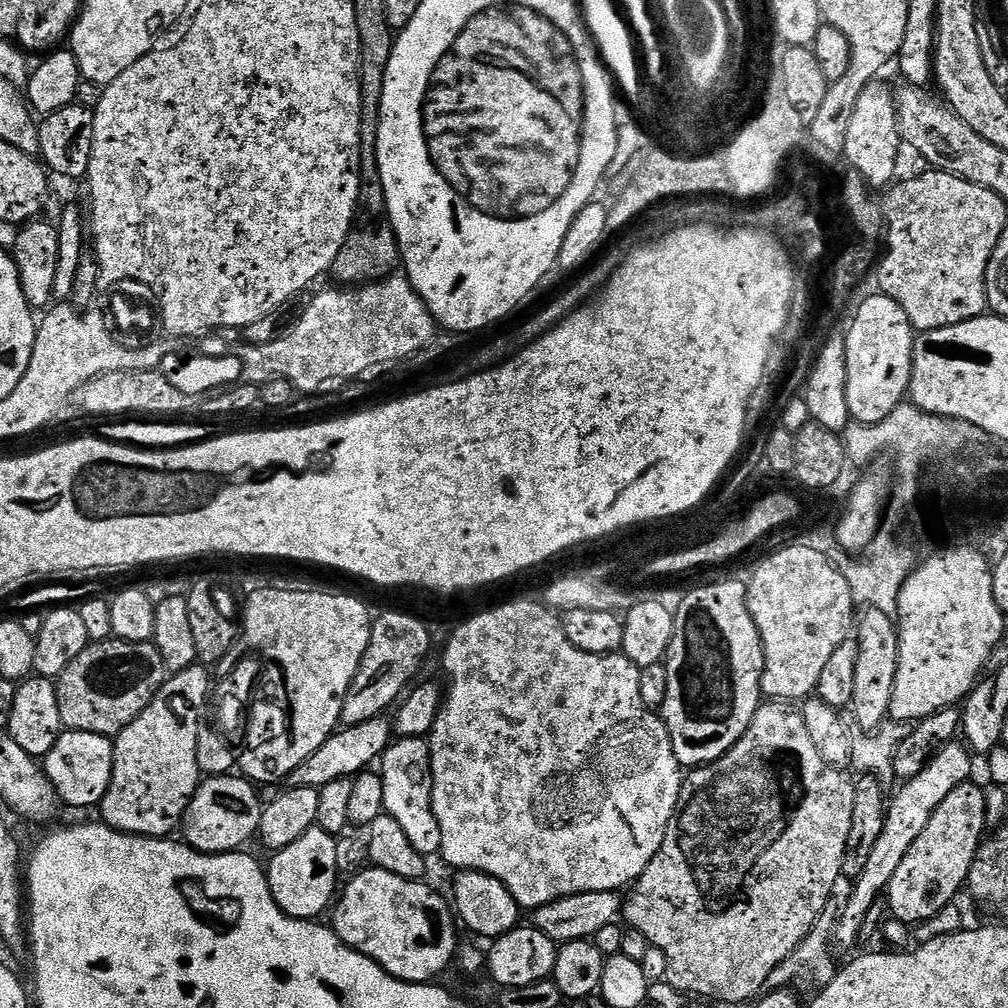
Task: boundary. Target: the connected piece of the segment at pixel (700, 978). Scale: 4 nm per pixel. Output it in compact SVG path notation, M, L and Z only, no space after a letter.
M764 702L754 714L746 734L722 758L701 768L693 768L687 773L680 786L680 797L666 838L654 854L650 866L631 885L622 904L622 920L631 931L646 934L649 945L662 950L668 959L668 969L664 980L681 994L705 996L708 1000L721 1000L724 1004L744 1004L755 1001L764 992L766 978L778 967L778 962L786 958L810 934L814 922L820 917L828 901L833 899L836 883L842 880L843 855L850 833L854 811L855 783L844 777L838 768L831 768L818 754L809 731L806 730L803 711L788 702Z

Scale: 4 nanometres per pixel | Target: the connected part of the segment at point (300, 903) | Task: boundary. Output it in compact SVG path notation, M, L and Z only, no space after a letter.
M317 826L306 830L298 842L290 842L290 846L282 851L271 853L272 861L266 864L270 894L287 916L293 916L295 920L315 921L324 911L329 911L338 892L336 879L340 876L340 852L336 843L337 837Z

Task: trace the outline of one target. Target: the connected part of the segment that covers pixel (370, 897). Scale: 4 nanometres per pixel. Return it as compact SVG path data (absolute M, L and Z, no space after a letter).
M371 866L365 868L365 872L358 873L345 888L343 885L331 913L331 927L340 941L368 956L376 964L382 965L396 980L404 980L407 984L427 984L435 981L435 976L442 975L447 970L448 963L451 960L453 963L458 956L458 920L449 901L445 897L444 901L428 882L398 878L398 874L390 874L390 870Z

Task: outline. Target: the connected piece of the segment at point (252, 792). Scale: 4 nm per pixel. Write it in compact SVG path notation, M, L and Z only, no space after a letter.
M240 774L207 777L192 795L184 812L182 833L188 847L209 854L243 849L244 843L260 830L262 799L256 791L257 785Z

